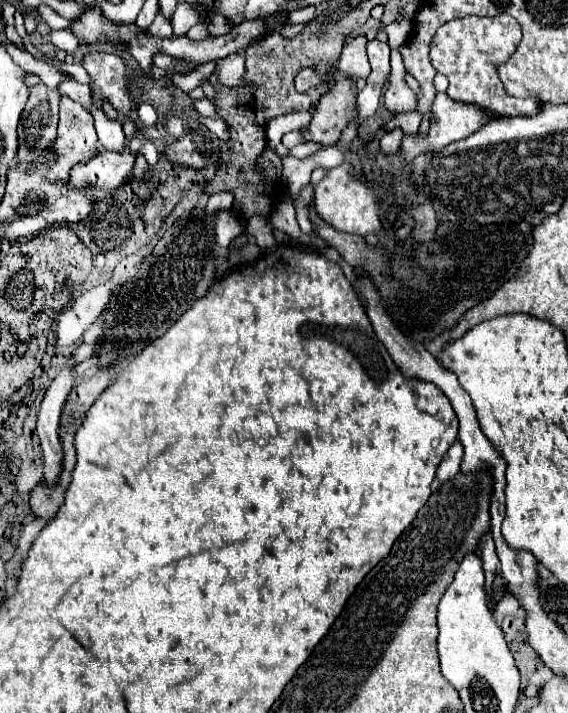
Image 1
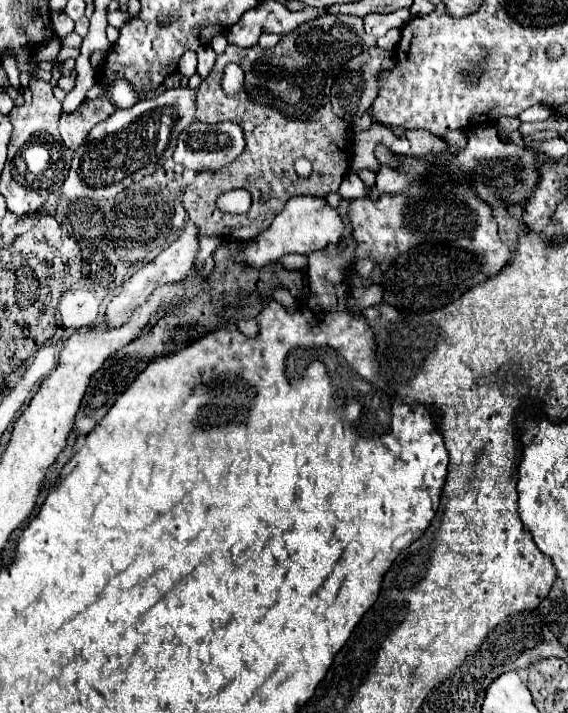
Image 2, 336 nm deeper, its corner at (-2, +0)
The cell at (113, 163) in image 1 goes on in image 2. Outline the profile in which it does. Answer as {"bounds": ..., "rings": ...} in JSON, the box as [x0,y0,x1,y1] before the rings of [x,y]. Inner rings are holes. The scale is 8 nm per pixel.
{"bounds":[59,88,195,200],"rings":[[[173,88],[163,94],[139,100],[133,108],[115,110],[107,120],[91,128],[85,144],[75,150],[69,176],[63,182],[59,200],[109,200],[133,182],[159,170],[171,158],[177,136],[195,118],[195,92],[189,88]]]}

